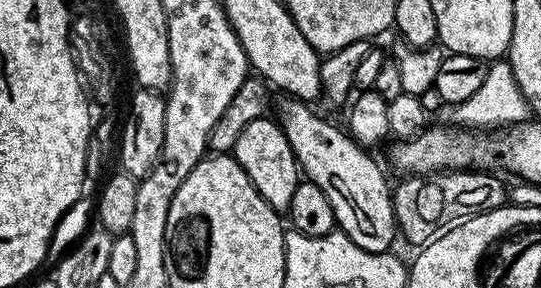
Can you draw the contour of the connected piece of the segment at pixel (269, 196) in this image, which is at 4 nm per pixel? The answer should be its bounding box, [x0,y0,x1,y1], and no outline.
[231,116,299,212]

